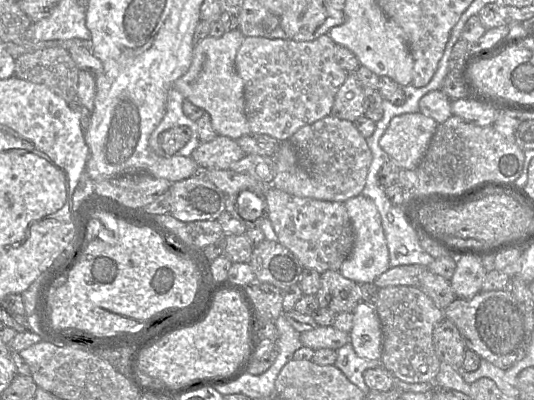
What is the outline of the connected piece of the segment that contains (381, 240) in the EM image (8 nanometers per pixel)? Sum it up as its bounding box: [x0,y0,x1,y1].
[339,194,390,284]

